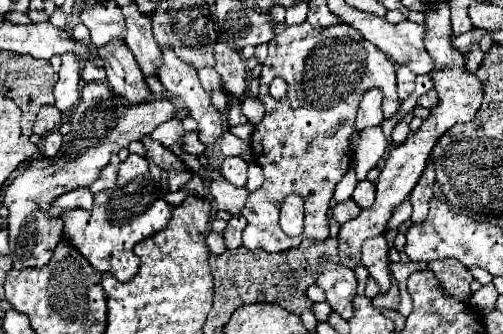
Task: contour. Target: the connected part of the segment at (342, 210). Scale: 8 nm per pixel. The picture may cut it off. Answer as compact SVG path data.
M348 199L348 201L344 201L344 203L338 203L338 205L332 209L332 213L334 213L334 219L338 221L338 225L344 225L346 221L354 219L354 217L360 213L360 207L358 207L352 199Z

